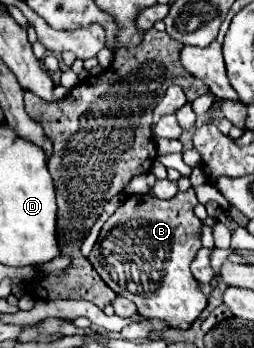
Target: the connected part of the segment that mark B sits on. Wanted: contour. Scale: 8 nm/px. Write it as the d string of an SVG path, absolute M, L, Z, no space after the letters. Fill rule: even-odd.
M194 189L176 193L166 201L150 195L132 195L106 221L88 255L106 285L114 289L116 295L136 303L138 315L158 319L178 331L186 331L208 305L208 297L190 273L190 263L202 247L202 221L194 215L196 203Z

